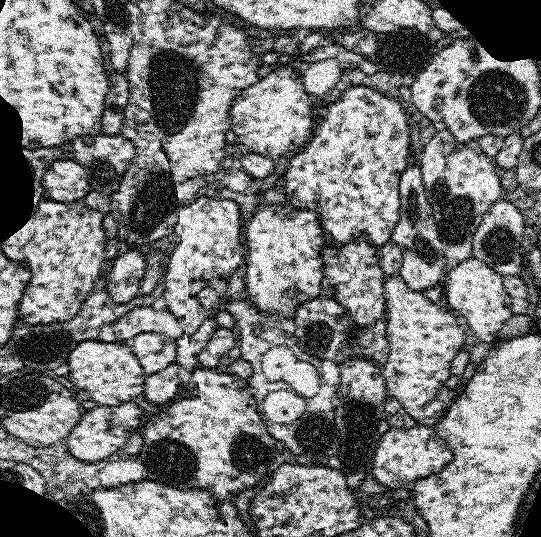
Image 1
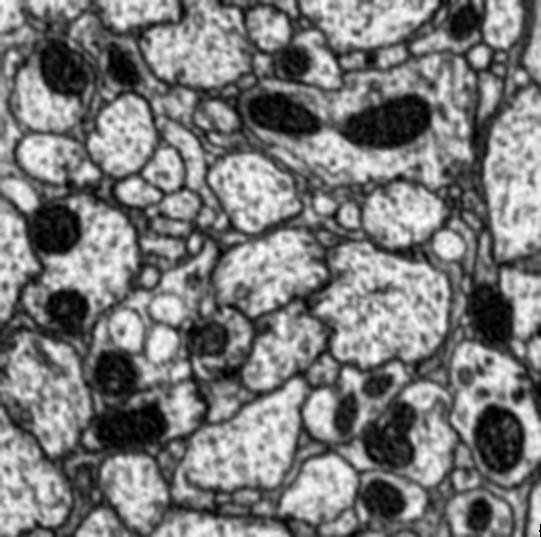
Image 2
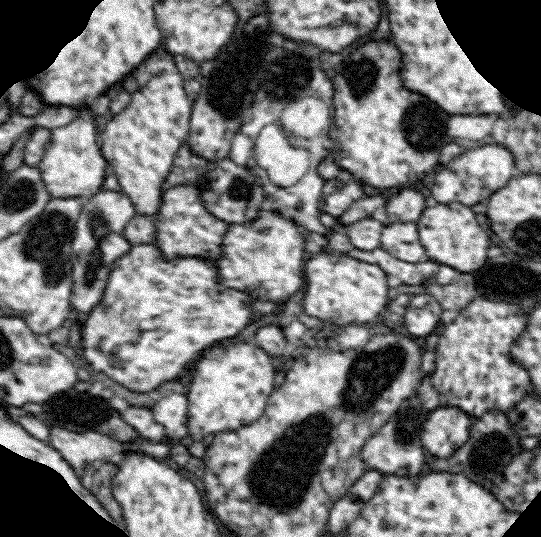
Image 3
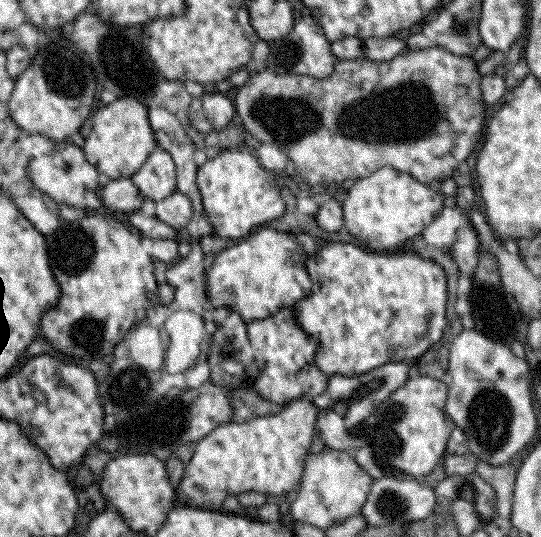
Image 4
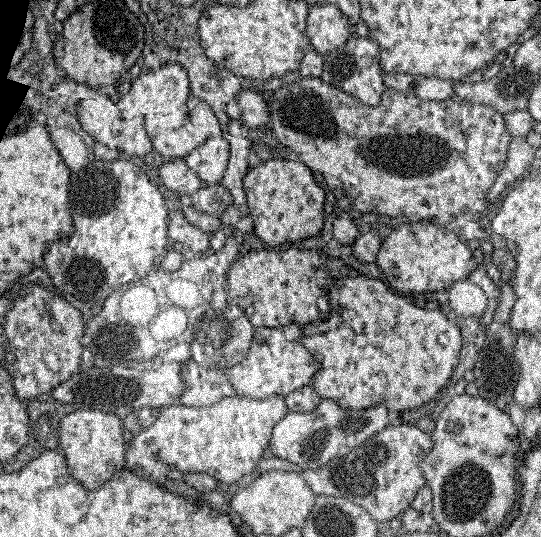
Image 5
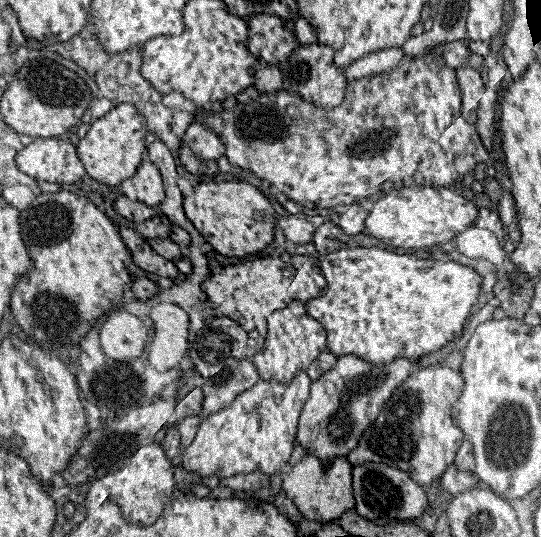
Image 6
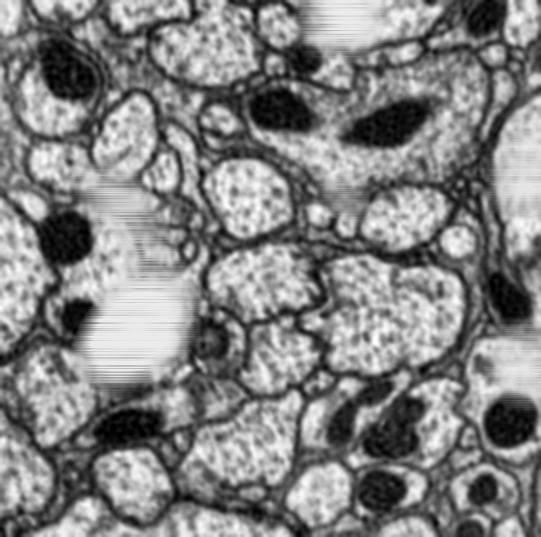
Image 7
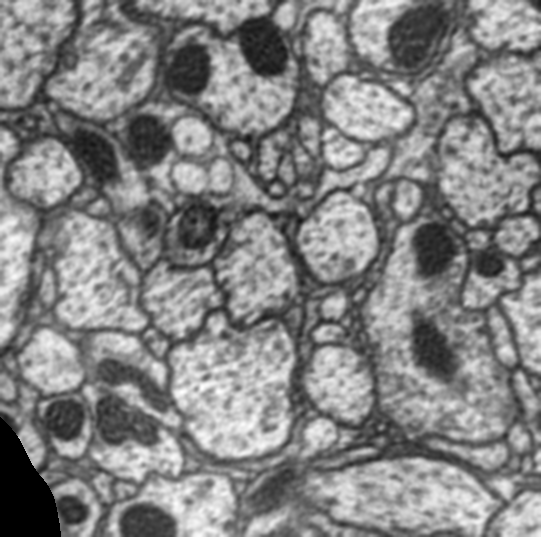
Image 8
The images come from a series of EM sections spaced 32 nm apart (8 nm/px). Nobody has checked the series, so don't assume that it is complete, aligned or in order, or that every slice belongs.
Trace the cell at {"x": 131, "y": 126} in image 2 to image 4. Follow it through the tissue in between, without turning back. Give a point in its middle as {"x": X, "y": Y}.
{"x": 121, "y": 140}

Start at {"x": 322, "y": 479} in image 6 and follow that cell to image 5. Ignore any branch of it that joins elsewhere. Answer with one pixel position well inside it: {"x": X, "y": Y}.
{"x": 279, "y": 501}

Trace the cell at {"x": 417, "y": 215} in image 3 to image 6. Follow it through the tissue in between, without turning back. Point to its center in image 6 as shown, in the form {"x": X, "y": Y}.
{"x": 132, "y": 211}

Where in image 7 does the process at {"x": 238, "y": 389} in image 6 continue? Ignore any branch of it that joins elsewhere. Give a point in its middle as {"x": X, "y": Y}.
{"x": 216, "y": 398}

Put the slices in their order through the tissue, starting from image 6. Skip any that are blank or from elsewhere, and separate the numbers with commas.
6, 8, 7, 5, 2, 1, 3, 4

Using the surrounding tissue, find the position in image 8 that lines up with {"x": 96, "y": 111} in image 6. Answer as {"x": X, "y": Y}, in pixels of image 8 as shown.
{"x": 397, "y": 84}

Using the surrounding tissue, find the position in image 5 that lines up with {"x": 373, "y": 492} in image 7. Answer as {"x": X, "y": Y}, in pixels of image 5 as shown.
{"x": 326, "y": 522}

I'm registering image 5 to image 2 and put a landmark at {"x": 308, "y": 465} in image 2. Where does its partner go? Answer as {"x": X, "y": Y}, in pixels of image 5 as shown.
{"x": 268, "y": 474}

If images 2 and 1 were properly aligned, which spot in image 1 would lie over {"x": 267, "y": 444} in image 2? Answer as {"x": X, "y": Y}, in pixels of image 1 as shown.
{"x": 425, "y": 329}

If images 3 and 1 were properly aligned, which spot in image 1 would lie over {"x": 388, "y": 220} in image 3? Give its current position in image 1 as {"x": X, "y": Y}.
{"x": 172, "y": 370}

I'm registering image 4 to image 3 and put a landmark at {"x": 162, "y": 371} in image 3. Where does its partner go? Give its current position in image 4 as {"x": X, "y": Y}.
{"x": 416, "y": 268}

